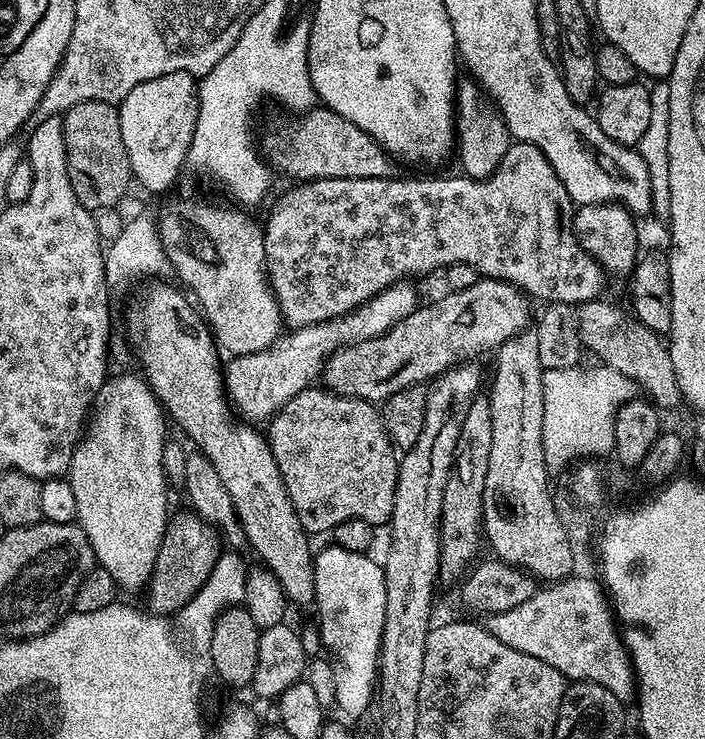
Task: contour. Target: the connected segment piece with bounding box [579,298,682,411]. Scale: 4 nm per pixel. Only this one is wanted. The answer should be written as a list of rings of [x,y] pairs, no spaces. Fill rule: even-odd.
[[[601,298],[582,306],[582,325],[579,328],[581,347],[596,354],[605,367],[628,377],[647,393],[645,395],[663,411],[681,407],[682,397],[674,364],[663,339],[648,327],[642,326],[614,304]]]

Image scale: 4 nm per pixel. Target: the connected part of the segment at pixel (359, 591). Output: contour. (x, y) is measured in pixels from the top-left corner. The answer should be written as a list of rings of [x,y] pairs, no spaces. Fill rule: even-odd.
[[[327,546],[315,553],[314,563],[312,569],[314,570],[314,590],[316,591],[316,598],[314,601],[314,609],[320,615],[320,624],[318,623],[318,631],[320,633],[321,645],[326,649],[327,655],[331,657],[332,668],[334,670],[335,679],[335,693],[337,695],[335,707],[341,708],[348,716],[360,716],[367,710],[368,706],[373,705],[374,695],[378,690],[378,671],[380,662],[380,647],[382,646],[382,630],[386,622],[386,578],[384,577],[383,567],[379,563],[376,564],[371,560],[371,555],[363,552],[355,552],[354,550],[342,550],[335,546]]]

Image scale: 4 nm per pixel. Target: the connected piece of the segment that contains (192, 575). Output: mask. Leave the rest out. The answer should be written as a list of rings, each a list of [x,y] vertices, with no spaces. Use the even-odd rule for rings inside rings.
[[[195,511],[180,512],[171,517],[168,521],[168,529],[164,531],[162,546],[158,546],[158,558],[154,562],[152,576],[147,582],[146,593],[148,592],[147,611],[153,616],[161,618],[172,618],[172,615],[183,613],[185,606],[193,600],[202,590],[202,586],[210,578],[210,570],[218,562],[222,551],[222,537],[215,528],[210,527]]]

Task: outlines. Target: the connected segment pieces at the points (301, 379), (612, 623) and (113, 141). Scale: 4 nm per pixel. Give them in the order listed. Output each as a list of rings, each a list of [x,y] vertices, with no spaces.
[[[401,282],[382,290],[374,298],[370,298],[361,308],[328,320],[325,324],[315,324],[306,328],[293,328],[285,331],[280,339],[274,341],[266,350],[258,350],[258,354],[242,354],[231,357],[223,369],[224,386],[235,415],[244,422],[267,421],[276,415],[294,394],[313,387],[312,380],[321,375],[324,363],[339,348],[348,344],[357,344],[359,340],[369,340],[382,336],[402,318],[406,318],[417,308],[416,292],[411,283]]]
[[[573,574],[559,582],[549,583],[526,598],[522,606],[491,613],[487,617],[486,627],[490,634],[494,634],[494,638],[498,638],[498,642],[506,642],[506,646],[522,654],[530,654],[530,658],[538,658],[546,662],[546,666],[554,666],[554,670],[558,670],[569,681],[593,680],[598,686],[606,686],[614,698],[628,702],[636,695],[636,673],[632,658],[624,647],[621,629],[614,619],[614,609],[603,587],[593,580]]]
[[[91,100],[69,108],[62,119],[70,186],[74,186],[74,194],[78,194],[82,206],[100,214],[103,208],[114,207],[134,184],[130,158],[122,142],[119,107]]]

